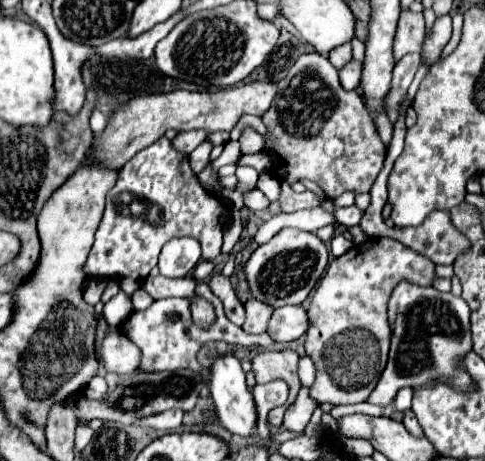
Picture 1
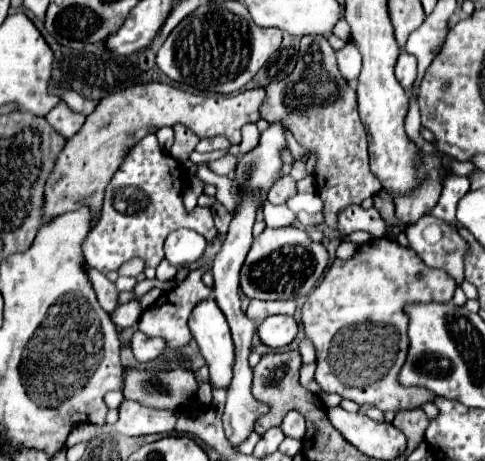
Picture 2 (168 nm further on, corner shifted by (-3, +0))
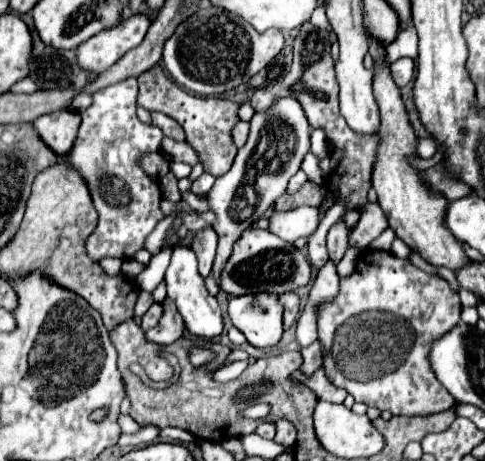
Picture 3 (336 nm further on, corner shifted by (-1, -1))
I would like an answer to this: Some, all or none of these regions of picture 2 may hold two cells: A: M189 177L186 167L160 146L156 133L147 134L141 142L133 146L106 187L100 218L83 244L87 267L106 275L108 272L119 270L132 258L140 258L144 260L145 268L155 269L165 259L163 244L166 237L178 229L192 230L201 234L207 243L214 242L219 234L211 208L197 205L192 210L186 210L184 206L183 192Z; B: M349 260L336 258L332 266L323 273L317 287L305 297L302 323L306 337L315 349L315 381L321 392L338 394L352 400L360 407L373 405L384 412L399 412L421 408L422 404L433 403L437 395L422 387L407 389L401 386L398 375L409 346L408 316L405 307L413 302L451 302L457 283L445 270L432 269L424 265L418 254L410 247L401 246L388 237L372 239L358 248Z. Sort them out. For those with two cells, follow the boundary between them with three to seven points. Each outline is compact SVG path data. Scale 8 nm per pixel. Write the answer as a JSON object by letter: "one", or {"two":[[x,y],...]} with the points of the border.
{"A":"one","B":"one"}

